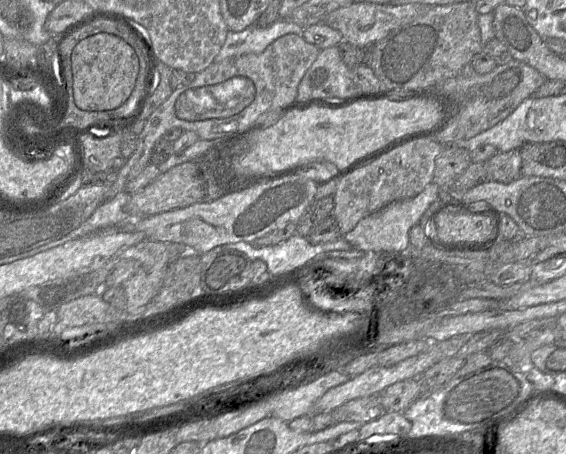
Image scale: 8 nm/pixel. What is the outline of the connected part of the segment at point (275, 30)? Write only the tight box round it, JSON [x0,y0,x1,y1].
[213,19,303,63]

